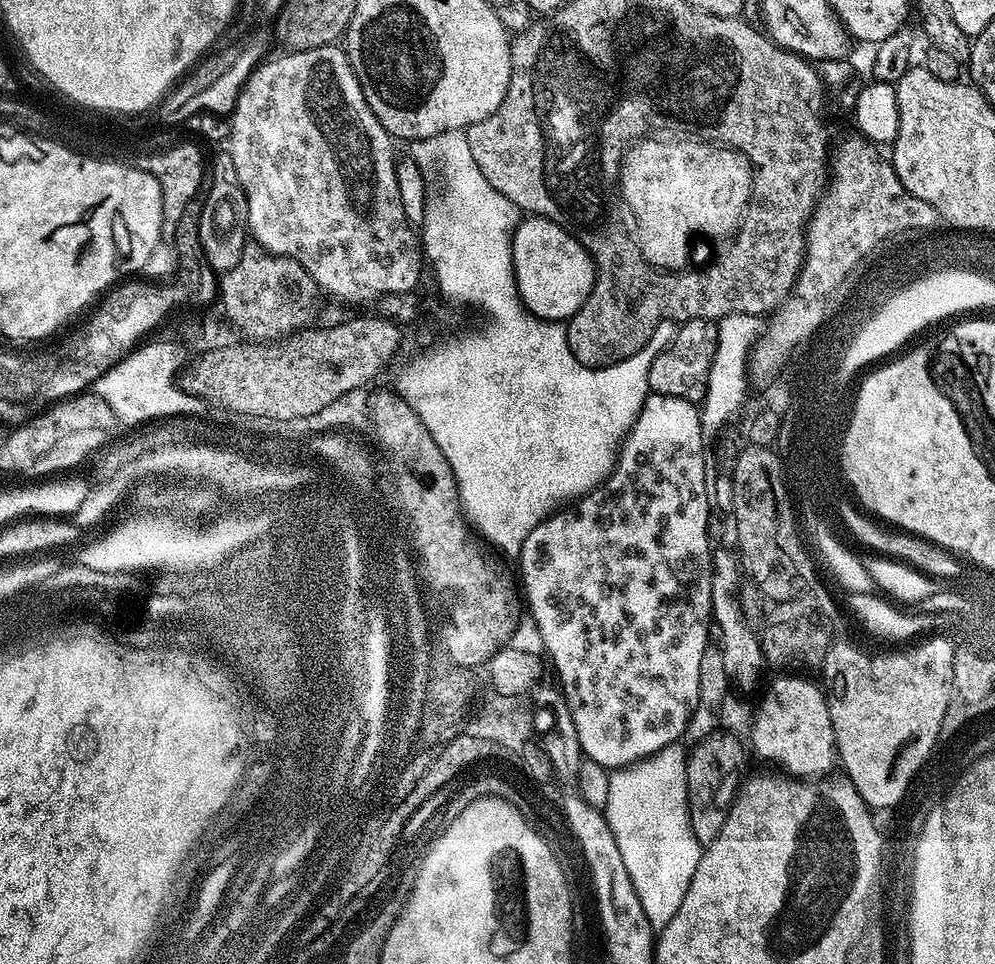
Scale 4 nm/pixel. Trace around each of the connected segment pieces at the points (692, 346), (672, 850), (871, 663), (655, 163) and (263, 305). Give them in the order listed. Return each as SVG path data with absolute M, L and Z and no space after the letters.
M690 320L681 323L670 344L653 359L648 379L649 389L663 396L682 398L686 402L699 405L707 394L708 374L716 346L718 346L717 321Z
M677 742L666 746L662 751L648 756L639 763L615 771L624 778L624 794L640 794L640 858L652 858L652 882L654 896L648 896L642 888L642 910L646 910L646 918L650 918L653 929L664 928L678 914L678 906L682 906L682 898L686 898L686 890L690 886L690 878L694 878L694 870L698 870L702 845L691 830L690 814L687 802L687 759L686 748Z
M932 634L913 648L871 656L858 645L837 639L824 655L822 671L822 684L826 689L832 729L836 735L836 754L842 768L844 764L843 775L847 783L854 785L870 809L897 807L912 780L929 763L929 757L936 750L939 728L944 726L944 715L948 713L949 701L944 700L944 692L938 692L938 674L954 673L950 647Z
M644 144L644 148L636 148L636 152L632 152L632 156L628 156L628 164L624 164L624 192L628 192L628 204L632 204L632 208L636 208L636 216L640 216L640 220L636 220L636 224L640 224L640 236L644 236L644 252L648 252L648 256L652 256L652 260L656 260L656 264L675 264L678 270L684 270L688 264L688 251L692 248L692 243L699 238L707 238L708 236L724 236L724 232L728 232L728 228L732 228L732 224L736 224L736 216L740 216L740 208L744 208L744 196L748 196L748 172L744 172L744 164L740 164L740 160L736 160L736 156L728 156L728 152L712 152L712 148L700 148L700 144Z
M245 245L239 264L221 275L218 302L221 313L231 319L235 335L259 344L279 342L311 327L322 293L304 266L289 256L275 256L259 245Z

